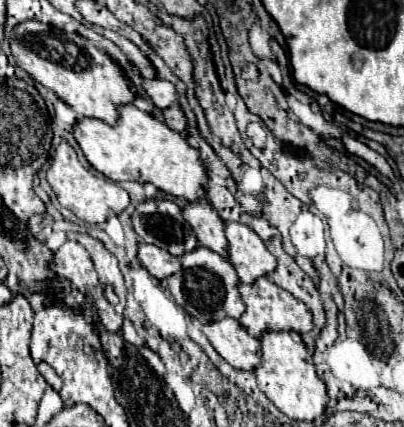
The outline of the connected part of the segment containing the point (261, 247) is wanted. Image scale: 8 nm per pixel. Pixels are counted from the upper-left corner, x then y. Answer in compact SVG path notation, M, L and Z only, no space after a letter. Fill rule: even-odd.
M226 223L230 243L230 263L238 271L242 283L254 283L258 277L272 275L276 257L266 249L264 241L242 223Z

